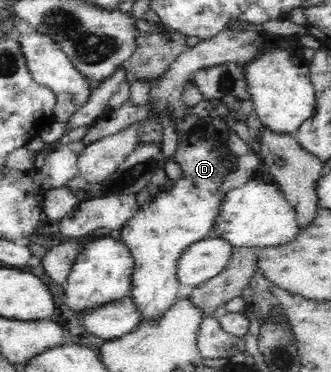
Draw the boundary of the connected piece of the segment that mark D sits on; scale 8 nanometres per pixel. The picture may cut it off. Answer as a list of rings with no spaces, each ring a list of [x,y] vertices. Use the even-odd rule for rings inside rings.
[[[189,136],[177,138],[177,147],[172,156],[172,162],[176,162],[180,166],[179,170],[182,170],[182,176],[173,181],[172,185],[165,190],[151,191],[151,188],[147,187],[150,190],[149,199],[140,203],[134,216],[128,218],[128,222],[124,223],[122,228],[119,228],[115,233],[115,236],[125,244],[134,259],[130,295],[134,297],[134,301],[138,303],[138,307],[142,311],[142,320],[157,317],[176,300],[181,283],[178,279],[178,260],[188,246],[209,236],[214,222],[221,214],[226,192],[230,190],[230,188],[224,188],[226,178],[234,173],[232,162],[238,160],[239,156],[232,153],[227,145],[210,141],[204,140],[204,146],[202,146],[202,140],[190,142]]]

